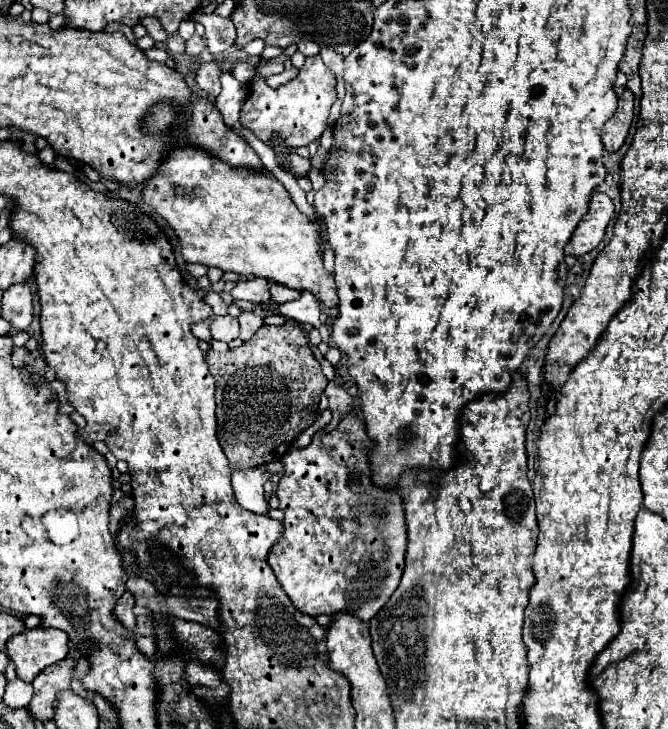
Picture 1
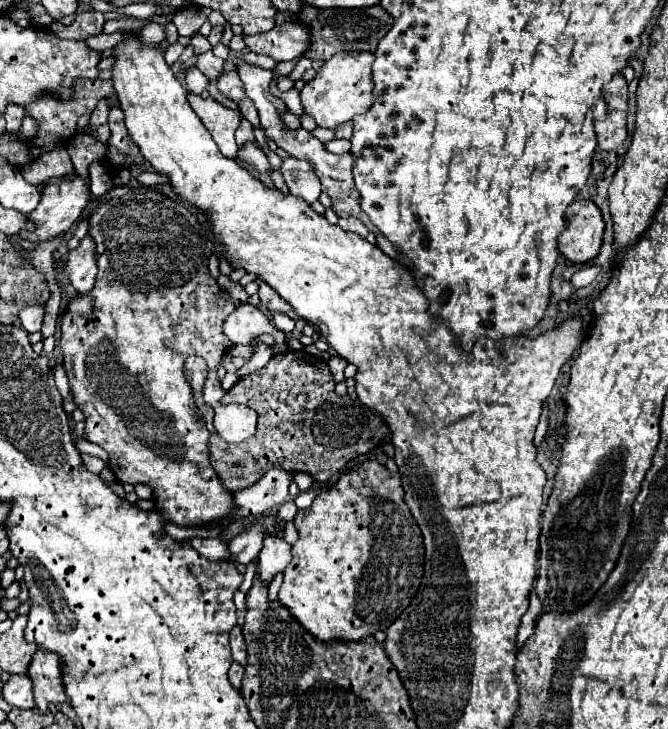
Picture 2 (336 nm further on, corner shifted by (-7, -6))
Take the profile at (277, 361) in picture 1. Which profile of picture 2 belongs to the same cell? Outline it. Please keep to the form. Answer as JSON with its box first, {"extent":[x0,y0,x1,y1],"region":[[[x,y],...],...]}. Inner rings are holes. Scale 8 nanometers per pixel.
{"extent":[185,350,391,492],"region":[[[287,350],[273,356],[265,368],[241,378],[223,396],[223,404],[245,404],[259,414],[257,432],[241,444],[229,444],[213,430],[213,408],[203,402],[201,392],[205,376],[205,360],[189,356],[185,360],[185,378],[191,384],[197,410],[209,430],[211,464],[229,492],[253,486],[269,468],[281,468],[289,474],[305,472],[313,482],[327,482],[349,460],[371,452],[381,442],[391,442],[391,432],[383,418],[359,400],[353,402],[349,396],[337,396],[327,362],[301,350]]]}

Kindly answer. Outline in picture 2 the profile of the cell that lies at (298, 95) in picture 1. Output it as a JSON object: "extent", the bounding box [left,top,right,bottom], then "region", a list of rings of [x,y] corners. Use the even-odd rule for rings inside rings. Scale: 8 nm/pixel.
{"extent":[301,50,375,128],"region":[[[345,50],[327,60],[317,76],[305,84],[301,90],[303,110],[317,120],[317,126],[335,128],[343,122],[349,122],[357,114],[365,114],[373,106],[373,78],[371,66],[375,56],[363,50]]]}

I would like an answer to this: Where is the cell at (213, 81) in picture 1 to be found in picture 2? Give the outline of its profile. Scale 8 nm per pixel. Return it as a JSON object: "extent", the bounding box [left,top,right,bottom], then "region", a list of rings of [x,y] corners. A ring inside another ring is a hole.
{"extent":[197,52,223,80],"region":[[[205,52],[205,54],[201,54],[201,56],[197,56],[197,68],[209,78],[209,80],[215,80],[215,78],[219,78],[221,76],[221,72],[223,72],[223,60],[221,58],[217,58],[213,52]]]}

